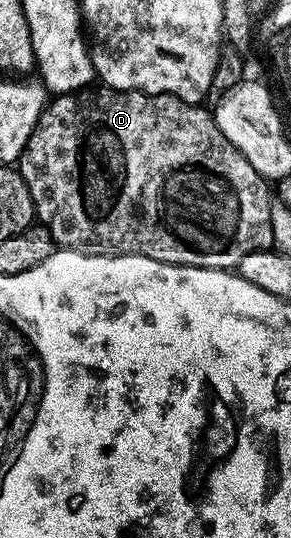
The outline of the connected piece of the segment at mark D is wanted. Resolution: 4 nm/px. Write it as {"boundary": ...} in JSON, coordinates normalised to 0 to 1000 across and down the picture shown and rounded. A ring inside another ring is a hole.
{"boundary":[[[375,164],[258,167],[251,175],[203,175],[162,188],[155,204],[131,219],[124,238],[76,279],[55,312],[96,342],[96,357],[117,374],[127,411],[179,431],[189,459],[258,465],[278,472],[464,472],[522,483],[574,487],[595,494],[684,494],[704,502],[790,502],[814,496],[852,468],[893,468],[942,457],[935,439],[935,353],[918,333],[897,331],[852,305],[845,292],[756,245],[735,229],[735,214],[694,197],[663,197],[639,182],[588,175],[495,175],[485,167],[381,167]]]}

